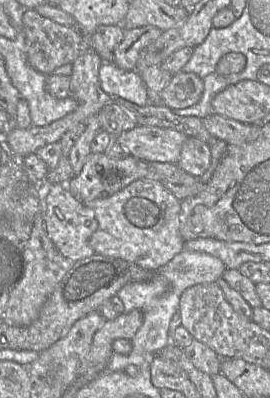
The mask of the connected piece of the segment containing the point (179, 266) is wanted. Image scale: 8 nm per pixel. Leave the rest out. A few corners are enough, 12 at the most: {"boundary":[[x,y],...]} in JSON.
{"boundary":[[183,250],[150,281],[124,285],[124,312],[143,313],[129,354],[105,371],[150,362],[170,344],[183,292],[219,280],[226,267]]}

